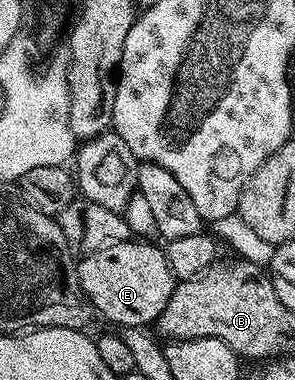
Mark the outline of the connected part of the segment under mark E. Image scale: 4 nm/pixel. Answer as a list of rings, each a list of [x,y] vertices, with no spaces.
[[[130,240],[111,244],[80,259],[77,275],[83,292],[94,311],[114,322],[114,327],[148,327],[156,323],[157,317],[167,308],[167,300],[171,300],[178,279],[173,277],[164,249],[153,245],[157,244],[149,240]]]

